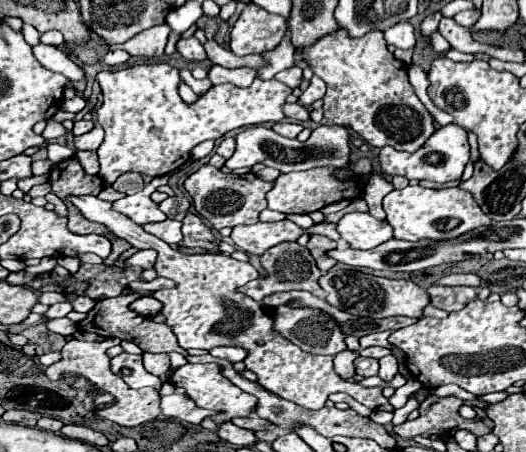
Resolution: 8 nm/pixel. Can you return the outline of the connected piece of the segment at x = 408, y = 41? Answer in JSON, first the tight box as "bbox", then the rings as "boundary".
{"bbox":[384,22,416,50],"boundary":[[[402,22],[398,26],[392,26],[390,30],[384,32],[384,38],[390,46],[396,46],[396,48],[402,48],[402,50],[410,50],[414,48],[416,44],[416,38],[414,38],[414,28],[410,22]]]}

